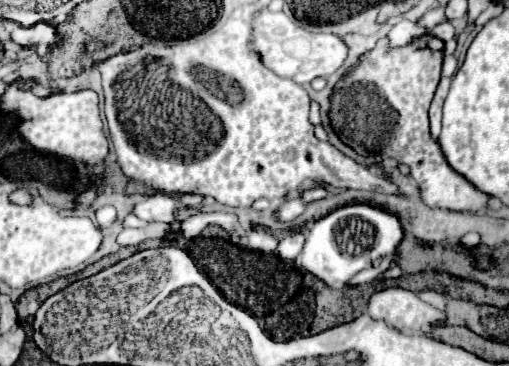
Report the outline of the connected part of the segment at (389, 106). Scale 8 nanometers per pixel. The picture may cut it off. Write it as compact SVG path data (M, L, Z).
M422 35L404 47L390 47L388 37L378 39L376 47L360 55L360 63L344 73L330 95L330 127L340 137L342 143L350 145L358 155L382 155L392 157L394 161L408 165L410 175L420 187L422 201L432 209L450 209L450 211L482 211L486 207L488 195L476 189L460 173L456 173L438 143L432 141L428 129L428 107L432 103L434 91L440 81L440 67L444 57L444 41L434 35Z

